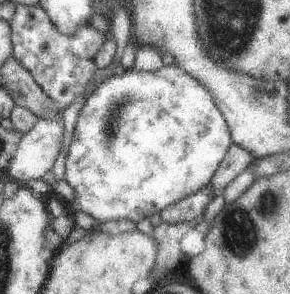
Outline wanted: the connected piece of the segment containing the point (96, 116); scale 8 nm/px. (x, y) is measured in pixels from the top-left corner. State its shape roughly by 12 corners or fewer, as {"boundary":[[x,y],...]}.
{"boundary":[[176,66],[85,98],[64,180],[96,224],[201,190],[231,143]]}

